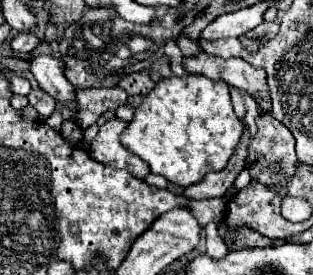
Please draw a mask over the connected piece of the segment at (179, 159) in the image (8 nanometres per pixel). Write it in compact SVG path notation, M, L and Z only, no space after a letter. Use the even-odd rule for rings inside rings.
M184 74L182 78L172 76L160 80L156 88L144 96L132 122L124 128L120 142L142 158L152 174L164 176L180 188L188 188L198 184L208 172L226 168L242 130L232 108L230 90L224 82L212 82L198 74Z

